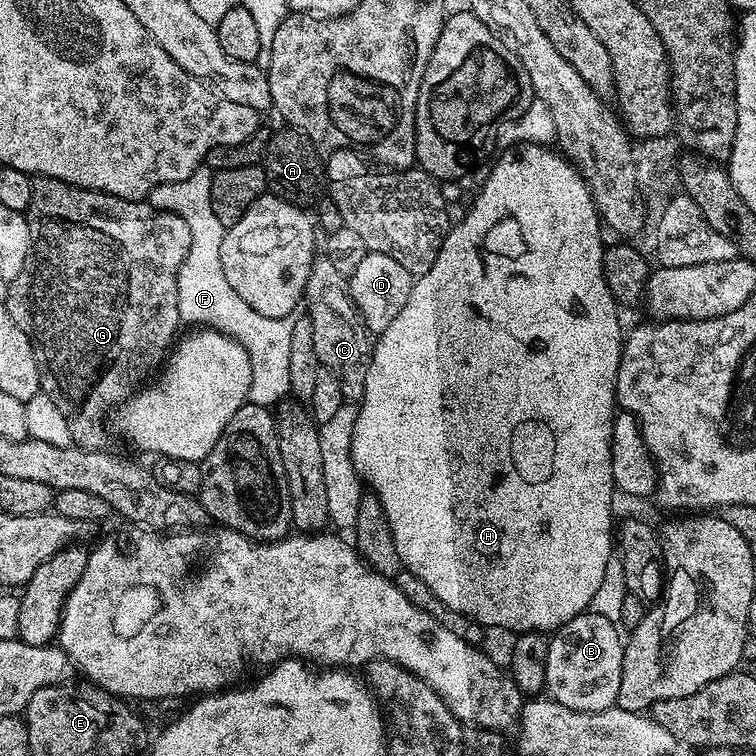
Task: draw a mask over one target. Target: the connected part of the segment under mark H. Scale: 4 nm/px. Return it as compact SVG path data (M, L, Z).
M525 143L524 148L517 156L504 156L492 168L492 173L484 180L476 201L469 203L466 214L462 219L453 223L444 237L438 258L434 258L434 266L426 270L426 274L415 277L410 298L406 306L402 306L398 318L386 326L386 330L375 337L372 346L372 357L370 366L366 370L366 390L364 397L358 402L356 410L356 421L352 431L352 461L354 470L360 476L361 481L366 482L367 487L375 493L380 500L382 510L385 512L385 520L390 526L390 534L394 538L398 558L403 571L414 574L434 590L434 595L441 602L446 602L450 610L454 610L463 616L469 616L476 623L484 625L485 629L505 628L511 634L521 632L543 632L551 634L557 628L561 628L570 618L580 616L589 611L592 599L602 583L602 574L606 574L606 562L614 554L614 524L612 528L612 496L614 497L614 485L612 482L612 471L610 470L610 446L612 445L612 423L618 411L616 402L616 379L618 378L618 366L620 365L620 349L622 347L622 331L620 332L620 316L616 300L610 294L610 286L606 286L604 277L604 249L605 241L600 241L602 233L602 221L596 213L594 198L590 194L587 182L580 177L580 171L572 165L572 161L559 151L543 144Z

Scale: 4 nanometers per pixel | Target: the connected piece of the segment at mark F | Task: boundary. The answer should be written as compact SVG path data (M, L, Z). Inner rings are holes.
M201 166L194 170L194 174L190 174L190 178L154 186L146 200L164 212L178 214L192 231L188 257L182 262L176 275L178 314L181 321L185 325L192 324L188 326L214 328L237 340L250 358L252 381L248 400L271 409L291 393L290 334L294 334L294 319L292 316L266 318L266 314L258 314L258 310L254 310L254 306L246 306L246 302L242 302L242 298L234 294L234 286L226 282L226 274L222 274L222 242L226 229L222 222L218 222L218 214L214 214L210 198L213 175L213 169Z

